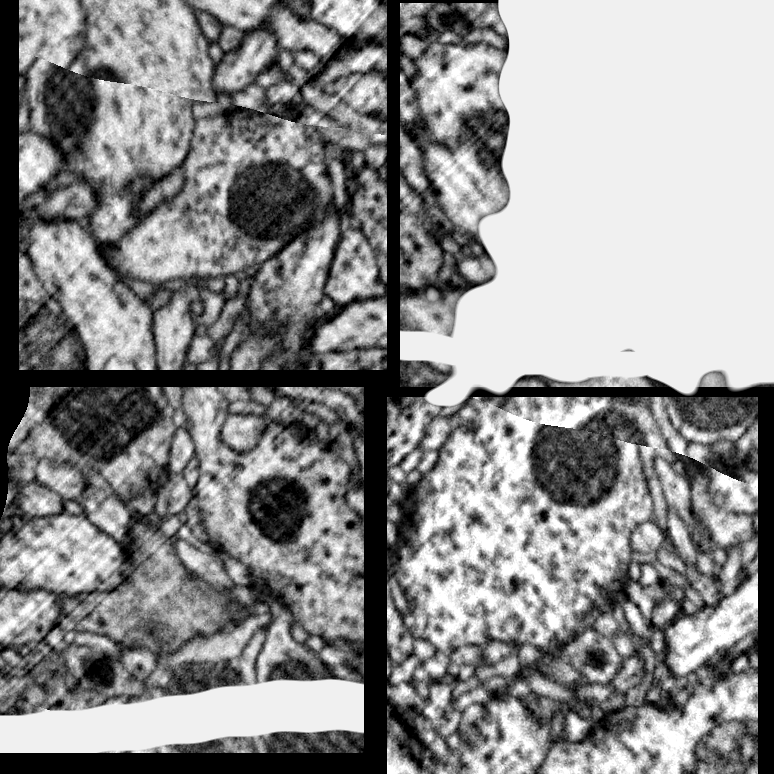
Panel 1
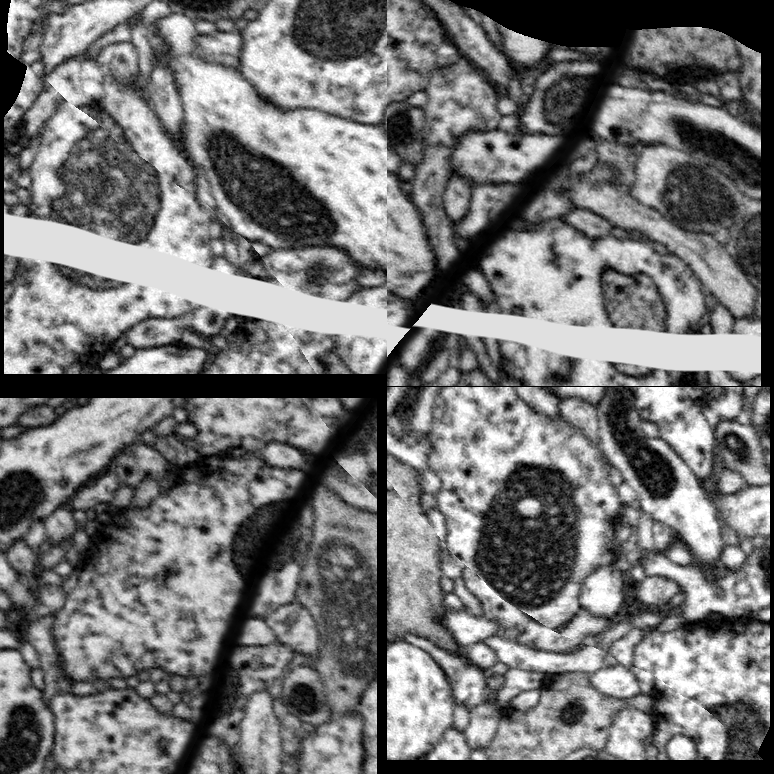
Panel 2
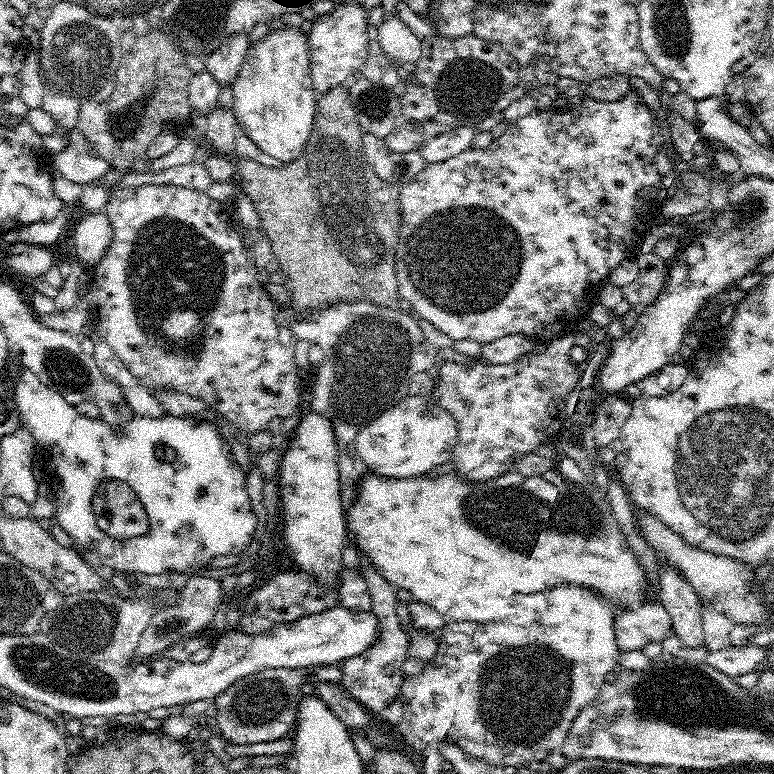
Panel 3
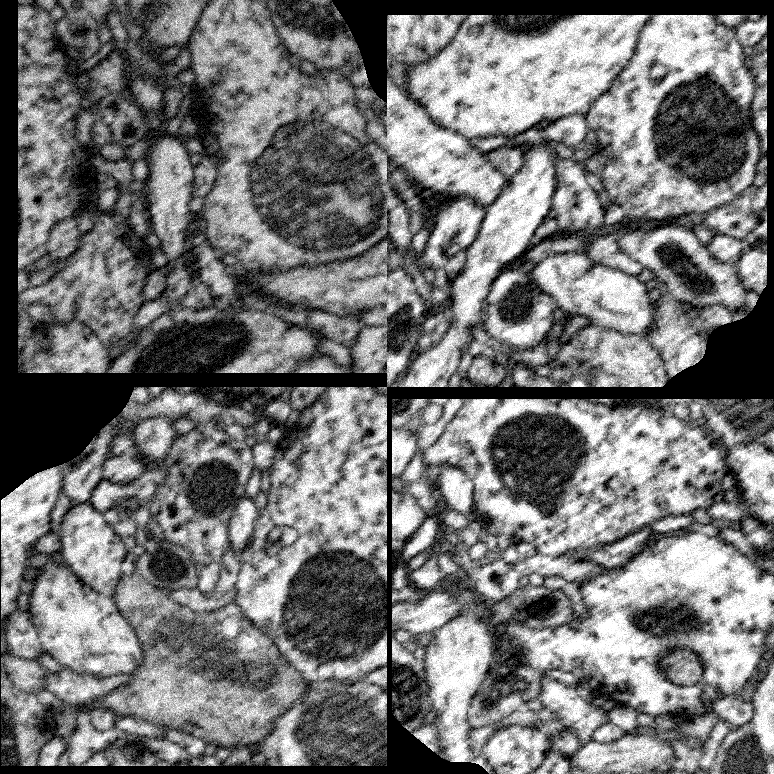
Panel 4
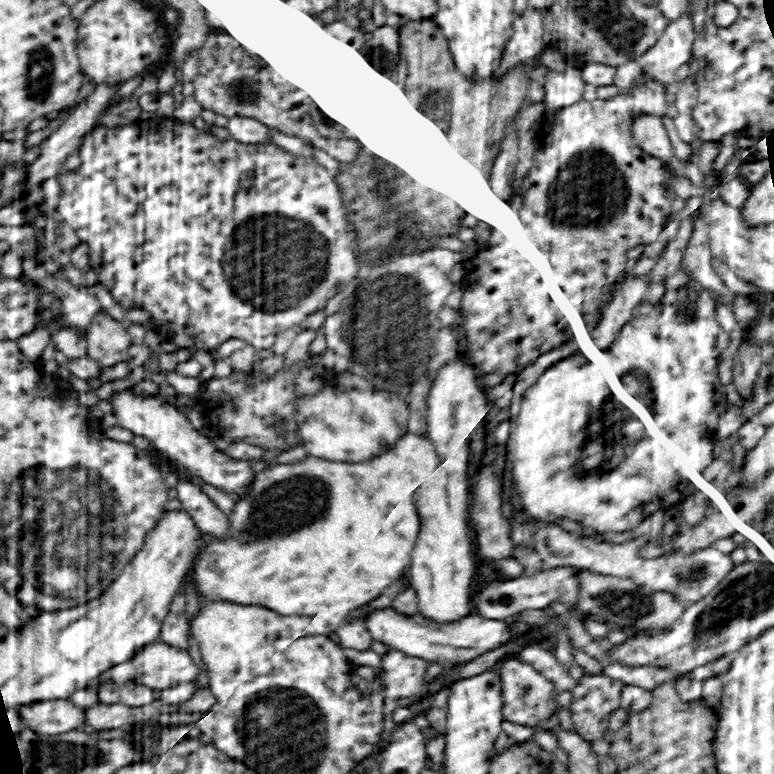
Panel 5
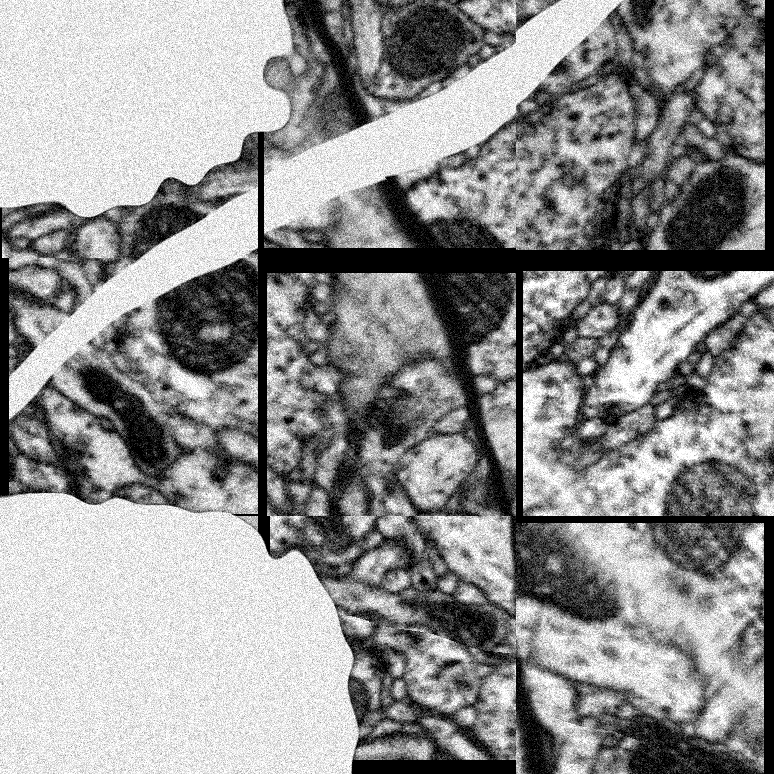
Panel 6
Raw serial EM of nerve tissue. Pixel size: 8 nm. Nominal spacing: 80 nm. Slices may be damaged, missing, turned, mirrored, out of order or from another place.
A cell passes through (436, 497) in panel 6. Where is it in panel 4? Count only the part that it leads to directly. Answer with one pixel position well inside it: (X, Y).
(64, 363)

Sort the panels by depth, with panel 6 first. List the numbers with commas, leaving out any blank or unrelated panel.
6, 2, 3, 4, 5, 1

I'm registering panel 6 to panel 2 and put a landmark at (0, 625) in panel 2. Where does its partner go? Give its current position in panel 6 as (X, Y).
(686, 100)

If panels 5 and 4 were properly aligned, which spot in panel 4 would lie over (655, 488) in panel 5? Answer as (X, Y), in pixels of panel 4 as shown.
(693, 683)

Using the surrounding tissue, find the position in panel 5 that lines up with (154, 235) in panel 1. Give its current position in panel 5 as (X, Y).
(229, 611)

